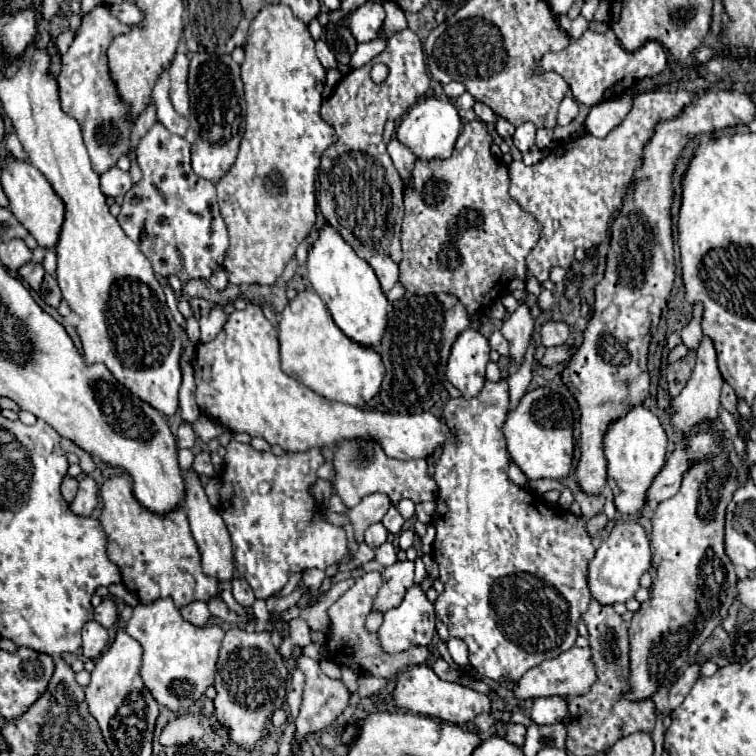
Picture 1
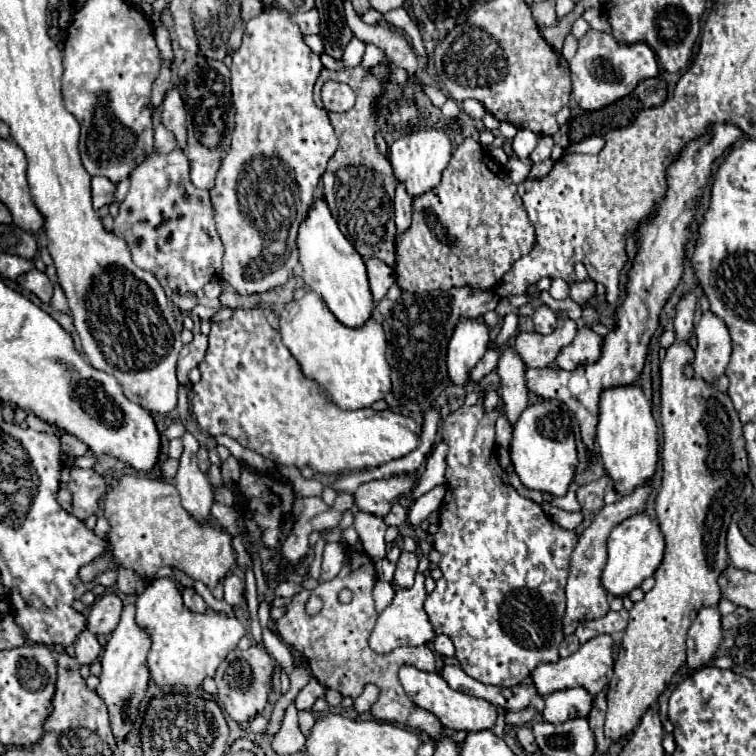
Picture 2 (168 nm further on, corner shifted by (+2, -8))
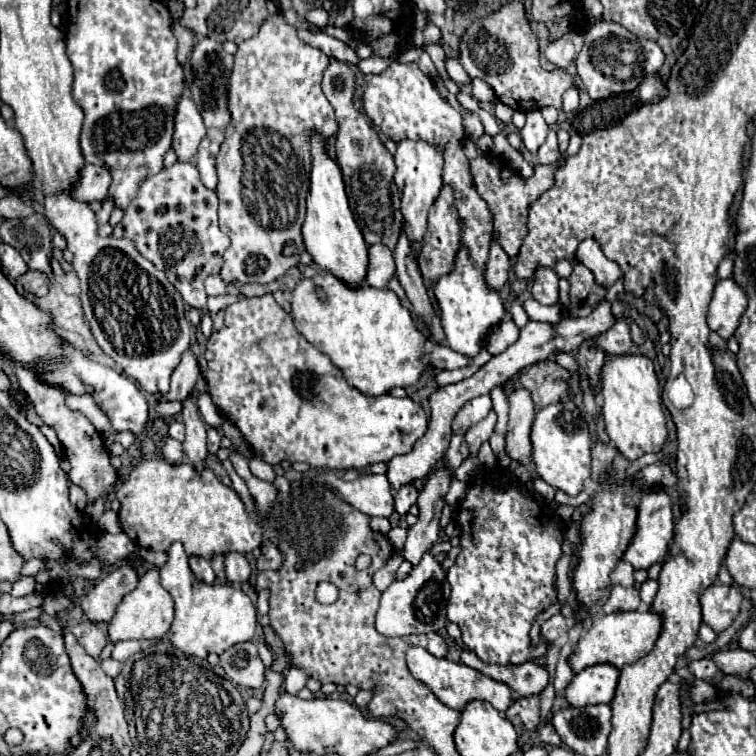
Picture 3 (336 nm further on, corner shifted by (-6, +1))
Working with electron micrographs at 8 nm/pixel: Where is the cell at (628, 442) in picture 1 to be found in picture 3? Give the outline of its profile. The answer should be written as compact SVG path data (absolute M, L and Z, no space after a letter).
M612 356L610 362L602 368L600 374L604 406L602 416L606 422L606 432L616 444L616 450L628 460L634 462L648 452L660 452L666 444L666 416L662 412L660 384L654 372L652 360L646 356Z

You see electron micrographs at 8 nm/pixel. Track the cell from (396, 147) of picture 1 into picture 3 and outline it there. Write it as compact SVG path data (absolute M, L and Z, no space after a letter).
M402 228L402 234L400 234L400 240L396 244L396 250L394 250L394 262L396 262L396 278L400 280L408 300L412 302L414 310L424 316L432 326L430 332L434 336L434 340L438 342L444 342L444 334L442 334L442 328L440 328L440 322L430 306L430 296L428 296L428 290L424 288L424 280L422 280L422 274L418 270L418 264L414 260L414 254L412 254L412 240L408 238L408 232L406 228Z

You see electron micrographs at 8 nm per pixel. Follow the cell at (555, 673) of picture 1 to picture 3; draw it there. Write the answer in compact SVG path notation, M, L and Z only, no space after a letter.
M616 612L608 616L598 614L582 632L574 652L568 658L568 664L574 672L580 672L594 664L612 664L616 668L634 664L654 648L654 642L660 634L660 626L660 616L652 612Z

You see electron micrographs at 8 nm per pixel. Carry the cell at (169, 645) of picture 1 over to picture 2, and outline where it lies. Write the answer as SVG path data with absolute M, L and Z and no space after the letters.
M170 577L154 579L136 599L136 621L148 629L152 637L152 649L148 655L148 667L152 679L162 689L188 689L194 691L202 685L204 677L212 677L216 667L226 659L230 651L236 649L242 635L246 635L244 625L236 615L216 613L194 613L184 607L182 595Z

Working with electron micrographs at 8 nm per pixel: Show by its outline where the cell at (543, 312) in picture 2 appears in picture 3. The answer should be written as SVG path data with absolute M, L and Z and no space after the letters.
M538 268L532 282L532 296L540 304L558 304L558 276L550 268Z

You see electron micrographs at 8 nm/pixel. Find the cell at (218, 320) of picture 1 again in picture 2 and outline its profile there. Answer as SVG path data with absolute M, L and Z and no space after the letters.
M196 333L194 339L182 347L180 357L178 357L178 365L176 365L176 377L180 385L190 385L188 373L198 367L198 363L204 359L208 349L208 337L202 333Z

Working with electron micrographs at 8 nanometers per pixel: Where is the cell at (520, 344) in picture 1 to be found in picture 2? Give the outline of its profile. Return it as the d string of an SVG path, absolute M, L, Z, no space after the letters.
M506 347L498 361L496 371L500 375L502 411L508 417L510 425L514 425L522 415L522 411L528 407L528 389L524 383L526 367L522 359L512 351L512 347Z

